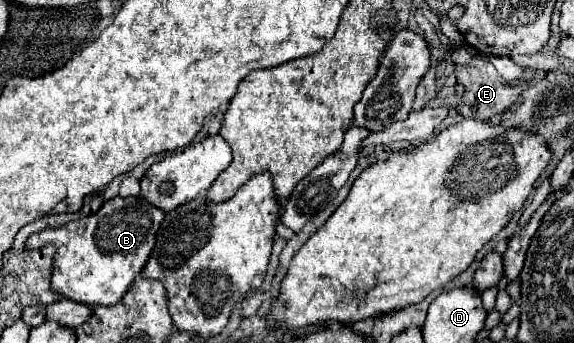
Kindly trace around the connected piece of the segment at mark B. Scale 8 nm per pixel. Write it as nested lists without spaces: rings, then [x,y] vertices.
[[[113,197],[89,217],[71,221],[63,227],[39,231],[41,239],[49,239],[57,251],[53,255],[51,287],[63,297],[83,305],[115,305],[129,289],[131,281],[143,271],[155,237],[163,221],[163,211],[137,197]]]

